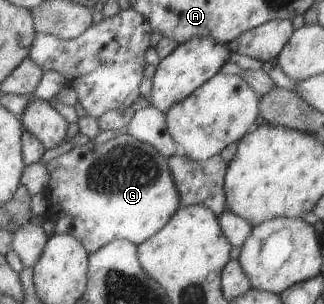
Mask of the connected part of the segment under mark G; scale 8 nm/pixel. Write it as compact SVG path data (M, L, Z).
M125 131L104 143L89 141L86 145L75 145L68 153L49 161L47 167L51 178L46 194L49 205L44 218L57 223L57 234L78 238L90 255L115 239L128 240L137 247L162 229L180 206L168 158Z

